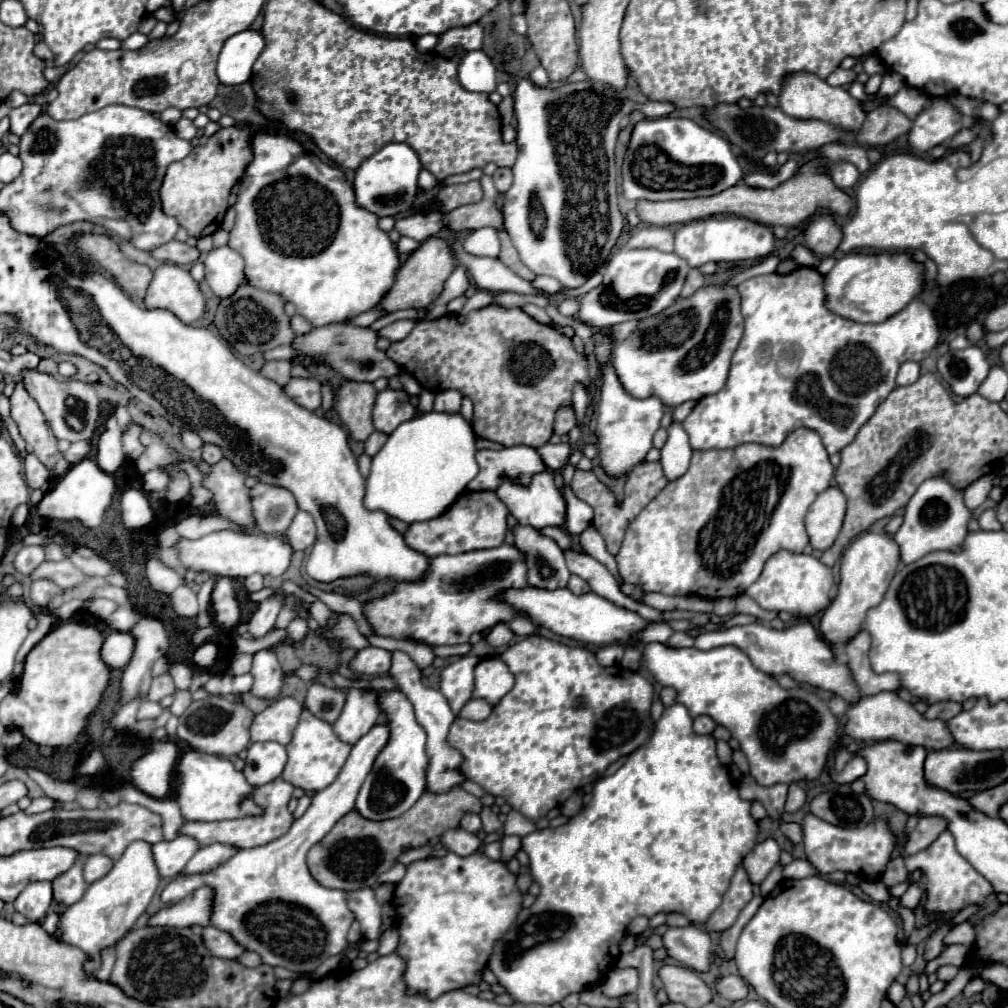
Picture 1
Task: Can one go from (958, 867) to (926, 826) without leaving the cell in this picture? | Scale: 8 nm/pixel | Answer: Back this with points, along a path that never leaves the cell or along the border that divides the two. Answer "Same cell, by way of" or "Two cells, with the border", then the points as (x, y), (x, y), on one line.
Two cells, with the border (909, 856), (916, 855), (919, 851), (929, 848), (938, 839), (938, 836), (940, 836), (940, 834), (945, 831)

